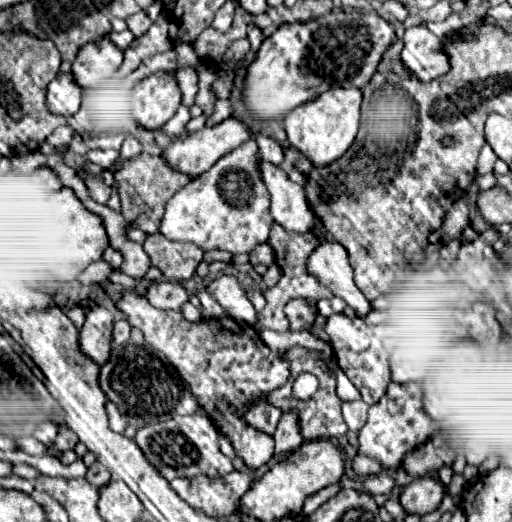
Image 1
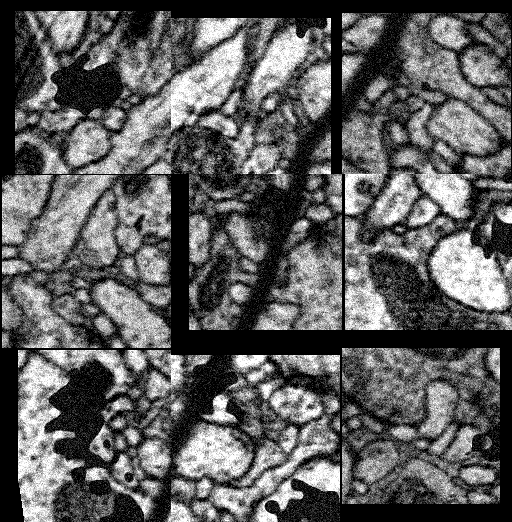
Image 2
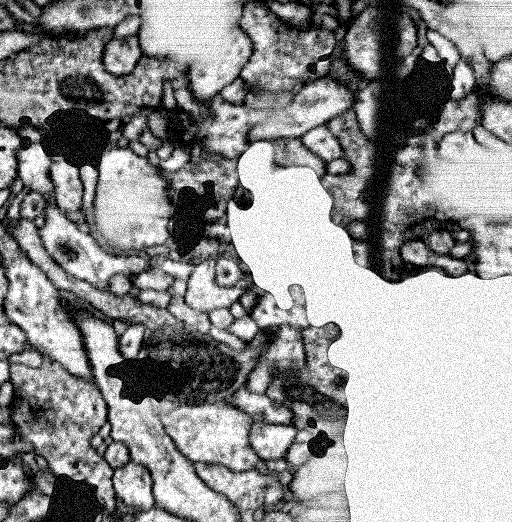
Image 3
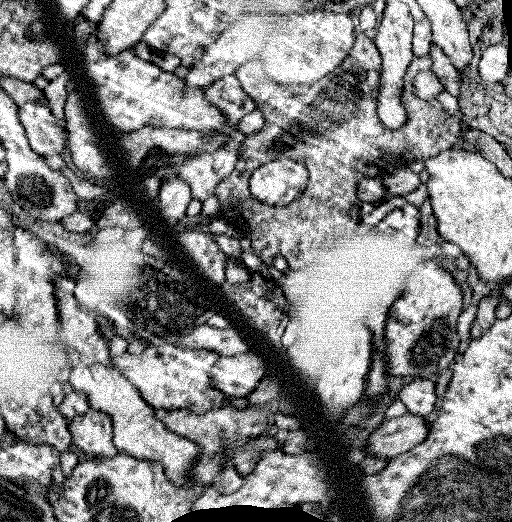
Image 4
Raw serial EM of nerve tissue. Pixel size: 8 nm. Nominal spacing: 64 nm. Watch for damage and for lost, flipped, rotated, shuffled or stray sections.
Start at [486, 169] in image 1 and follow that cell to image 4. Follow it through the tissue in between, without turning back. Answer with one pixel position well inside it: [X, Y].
[426, 86]

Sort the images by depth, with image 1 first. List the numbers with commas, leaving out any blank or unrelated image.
1, 2, 3, 4

